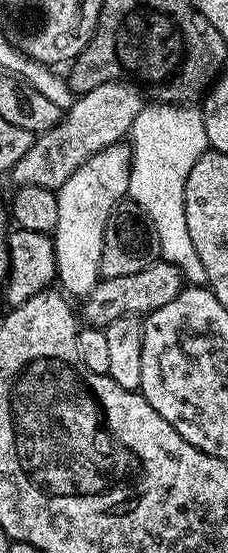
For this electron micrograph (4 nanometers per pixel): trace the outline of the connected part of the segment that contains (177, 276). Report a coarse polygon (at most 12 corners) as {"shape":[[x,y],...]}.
{"shape":[[157,259],[134,275],[105,277],[83,298],[89,326],[166,307],[185,288]]}

